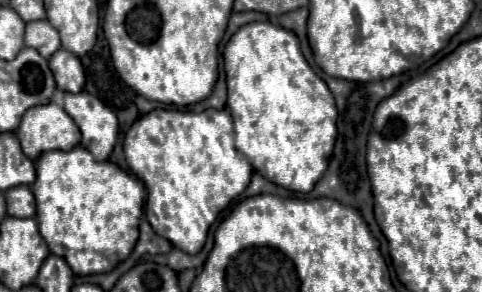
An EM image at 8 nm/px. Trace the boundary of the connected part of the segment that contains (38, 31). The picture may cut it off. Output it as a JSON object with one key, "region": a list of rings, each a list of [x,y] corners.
{"region":[[[46,19],[26,23],[26,37],[24,43],[28,47],[34,47],[44,59],[48,59],[54,51],[60,49],[60,35]]]}

